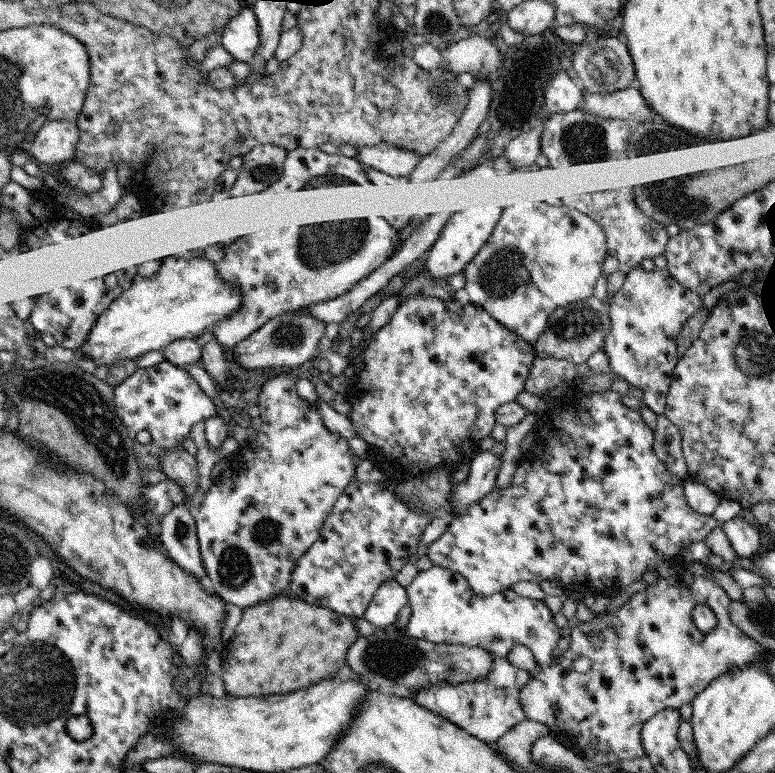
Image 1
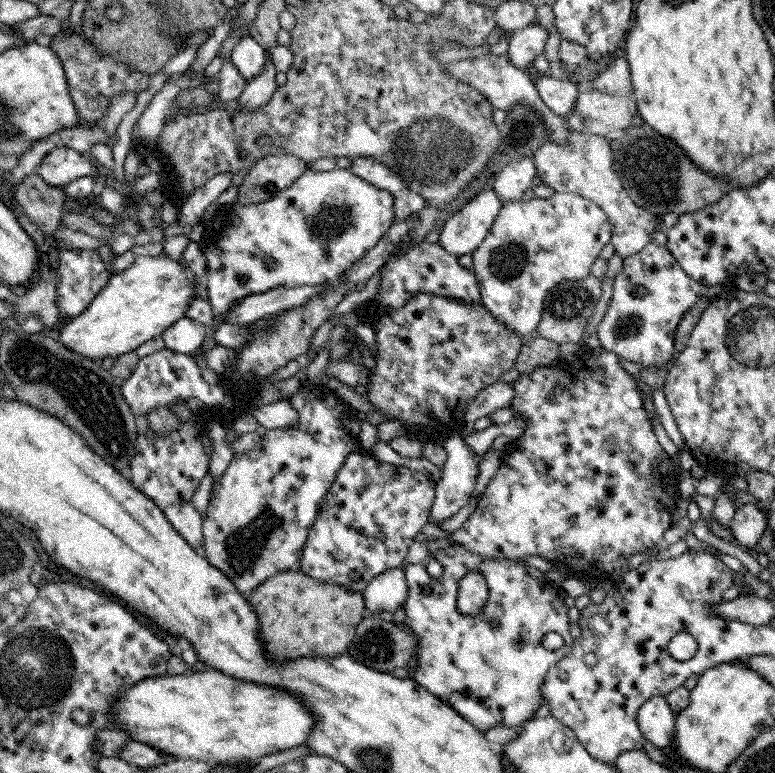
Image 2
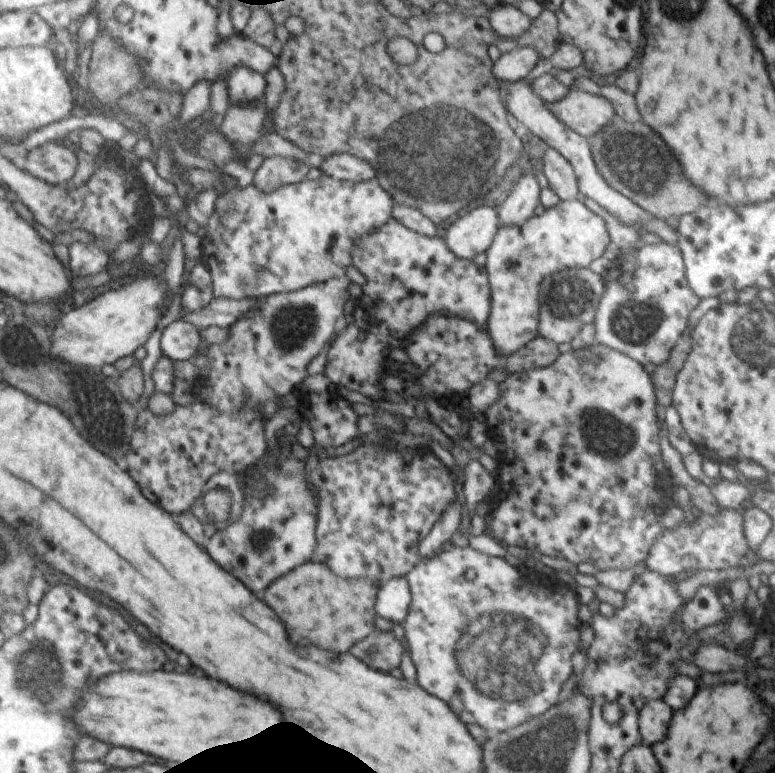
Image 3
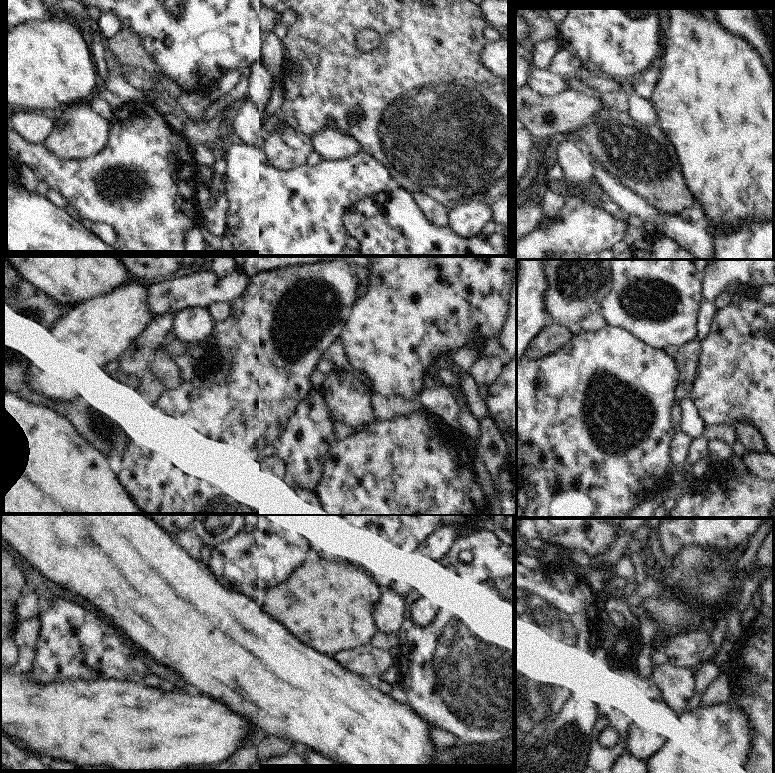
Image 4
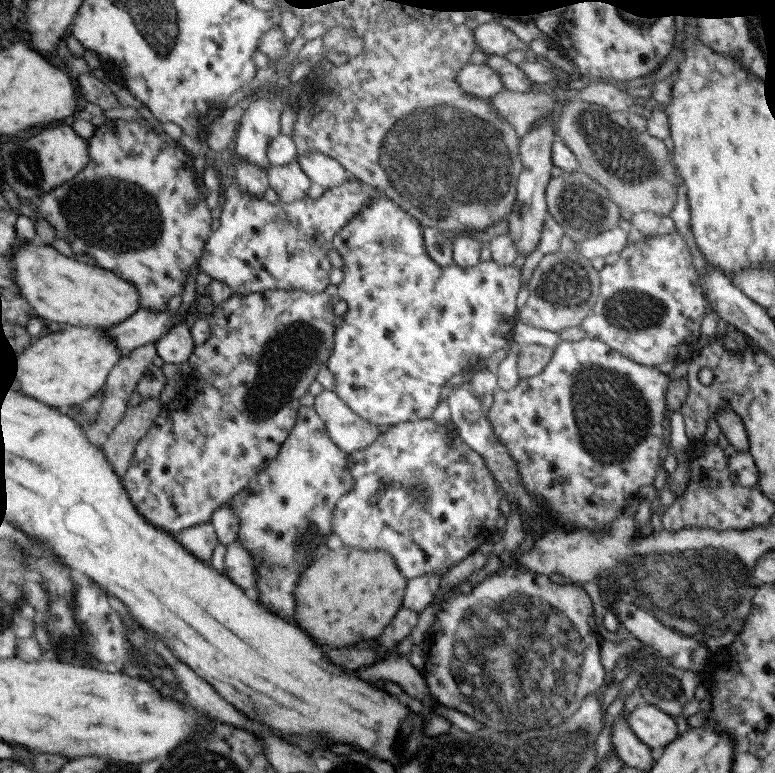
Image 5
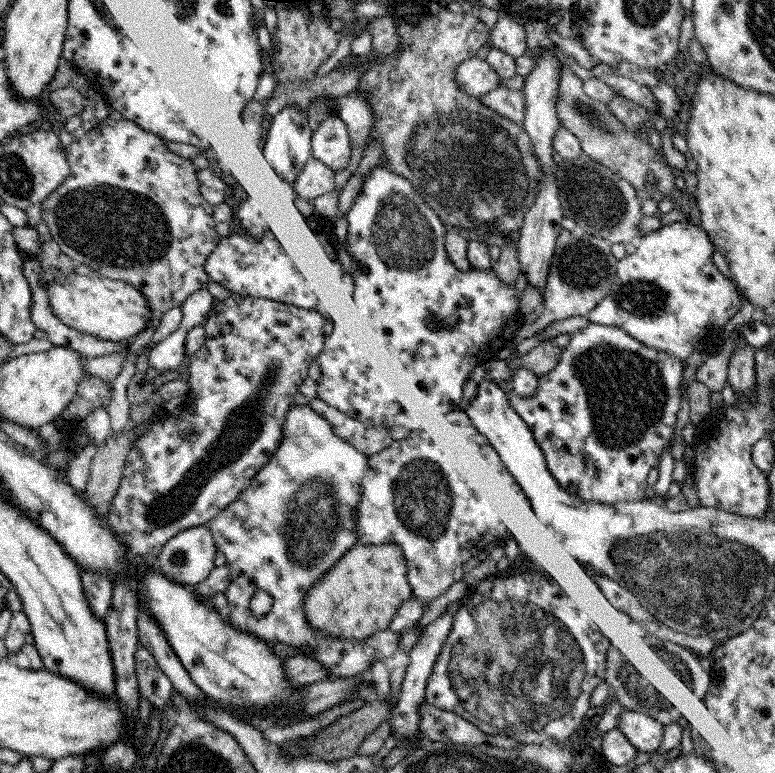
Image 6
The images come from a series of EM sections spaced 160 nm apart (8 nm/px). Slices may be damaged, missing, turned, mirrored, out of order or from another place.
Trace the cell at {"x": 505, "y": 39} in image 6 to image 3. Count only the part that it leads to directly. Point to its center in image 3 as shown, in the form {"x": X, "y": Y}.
{"x": 508, "y": 22}

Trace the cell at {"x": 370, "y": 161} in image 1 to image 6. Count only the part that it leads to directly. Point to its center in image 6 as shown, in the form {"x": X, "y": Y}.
{"x": 332, "y": 144}

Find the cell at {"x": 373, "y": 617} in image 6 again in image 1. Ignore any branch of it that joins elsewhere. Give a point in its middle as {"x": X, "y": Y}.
{"x": 284, "y": 644}

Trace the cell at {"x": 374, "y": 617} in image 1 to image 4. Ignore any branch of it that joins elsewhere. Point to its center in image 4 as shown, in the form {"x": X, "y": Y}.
{"x": 390, "y": 614}

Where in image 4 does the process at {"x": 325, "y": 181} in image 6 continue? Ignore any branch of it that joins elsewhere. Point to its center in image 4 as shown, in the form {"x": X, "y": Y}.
{"x": 286, "y": 149}

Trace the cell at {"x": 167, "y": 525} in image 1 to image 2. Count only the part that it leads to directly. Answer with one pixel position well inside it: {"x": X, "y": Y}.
{"x": 186, "y": 518}

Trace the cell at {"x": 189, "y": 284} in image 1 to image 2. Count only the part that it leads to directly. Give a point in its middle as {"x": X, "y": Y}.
{"x": 141, "y": 303}

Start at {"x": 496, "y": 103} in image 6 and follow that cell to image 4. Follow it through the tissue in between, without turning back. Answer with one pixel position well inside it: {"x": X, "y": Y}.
{"x": 542, "y": 116}

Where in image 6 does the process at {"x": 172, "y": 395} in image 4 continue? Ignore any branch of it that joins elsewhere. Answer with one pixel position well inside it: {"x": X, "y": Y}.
{"x": 182, "y": 474}

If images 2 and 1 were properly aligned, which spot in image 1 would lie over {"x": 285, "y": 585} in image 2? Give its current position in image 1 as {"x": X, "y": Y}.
{"x": 288, "y": 602}

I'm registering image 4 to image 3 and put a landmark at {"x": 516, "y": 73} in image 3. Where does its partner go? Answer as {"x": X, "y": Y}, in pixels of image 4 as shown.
{"x": 521, "y": 70}

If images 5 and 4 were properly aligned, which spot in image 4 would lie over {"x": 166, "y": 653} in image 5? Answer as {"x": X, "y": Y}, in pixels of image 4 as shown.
{"x": 158, "y": 662}

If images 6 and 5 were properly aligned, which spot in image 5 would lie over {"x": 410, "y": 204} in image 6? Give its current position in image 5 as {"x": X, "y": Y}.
{"x": 399, "y": 212}

